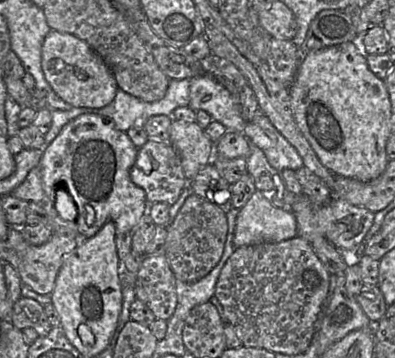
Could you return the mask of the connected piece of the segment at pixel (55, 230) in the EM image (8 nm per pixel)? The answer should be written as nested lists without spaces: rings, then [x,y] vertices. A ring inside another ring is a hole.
[[[45,196],[41,202],[29,202],[27,206],[26,224],[44,224],[51,229],[51,234],[61,234],[68,237],[79,237],[75,220],[64,220],[58,215],[55,206]]]

